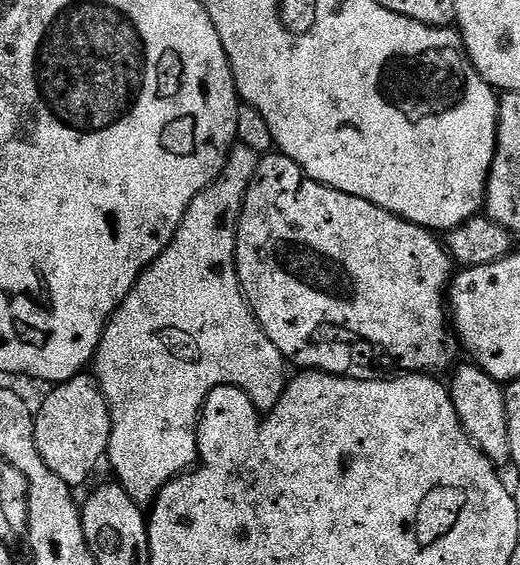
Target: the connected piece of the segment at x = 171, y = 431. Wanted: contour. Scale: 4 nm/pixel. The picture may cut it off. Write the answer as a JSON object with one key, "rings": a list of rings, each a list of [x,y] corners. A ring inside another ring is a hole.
{"rings":[[[239,144],[233,146],[232,151],[228,154],[228,162],[224,165],[224,171],[220,173],[219,179],[213,182],[207,190],[203,190],[188,206],[186,216],[176,233],[176,239],[164,249],[162,256],[154,259],[151,266],[145,269],[134,284],[134,288],[126,296],[124,303],[112,313],[96,349],[94,377],[100,390],[104,393],[104,399],[108,401],[108,411],[112,414],[112,431],[108,441],[106,462],[112,465],[113,472],[120,477],[117,478],[119,485],[124,487],[125,492],[134,501],[141,504],[151,503],[173,479],[183,475],[189,469],[187,466],[192,461],[197,461],[196,428],[200,420],[201,409],[211,390],[219,386],[237,386],[239,390],[247,392],[248,397],[258,408],[271,408],[284,395],[286,385],[284,366],[286,367],[286,360],[282,356],[282,352],[278,352],[275,344],[268,339],[266,332],[260,327],[259,320],[253,316],[252,309],[248,307],[248,302],[244,299],[244,289],[240,287],[240,277],[236,271],[236,219],[240,217],[242,188],[247,187],[253,176],[258,172],[260,159],[261,155],[255,154],[250,148]]]}

